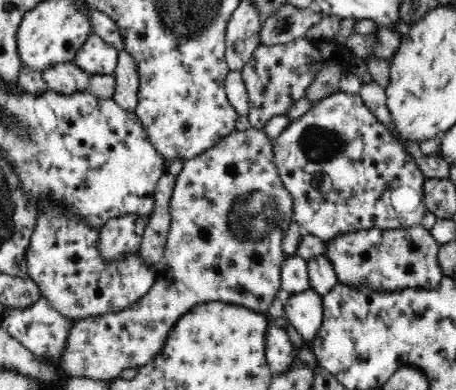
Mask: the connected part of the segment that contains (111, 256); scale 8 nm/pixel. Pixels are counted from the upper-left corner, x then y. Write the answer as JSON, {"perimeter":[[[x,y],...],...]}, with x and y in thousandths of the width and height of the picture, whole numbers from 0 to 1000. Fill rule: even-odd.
{"perimeter":[[[294,551],[239,562],[215,592],[217,662],[230,677],[248,677],[307,646],[318,579],[320,572]]]}

